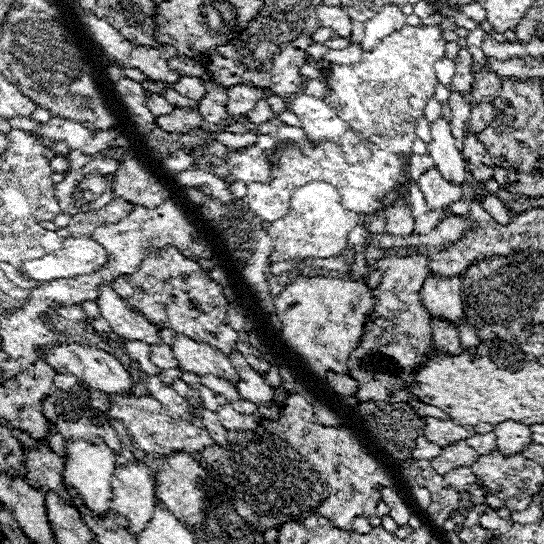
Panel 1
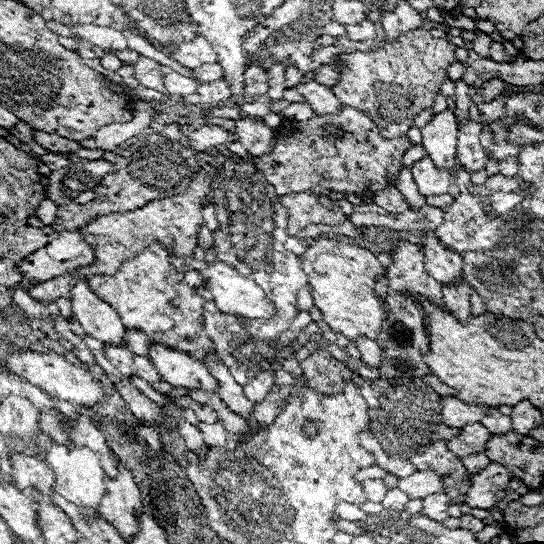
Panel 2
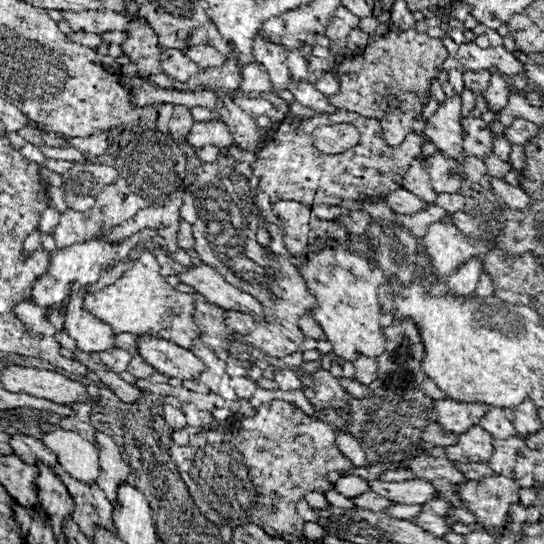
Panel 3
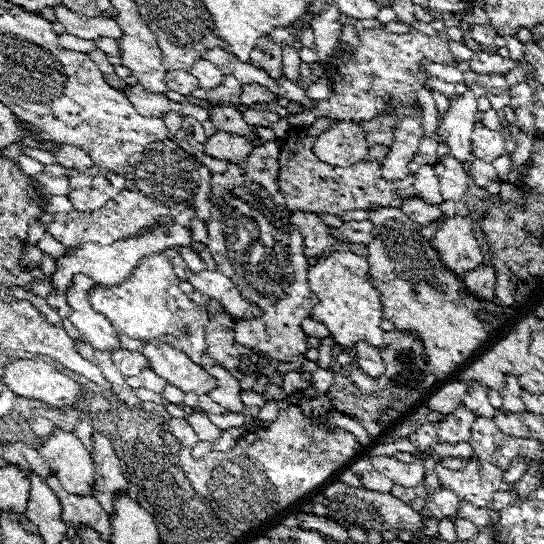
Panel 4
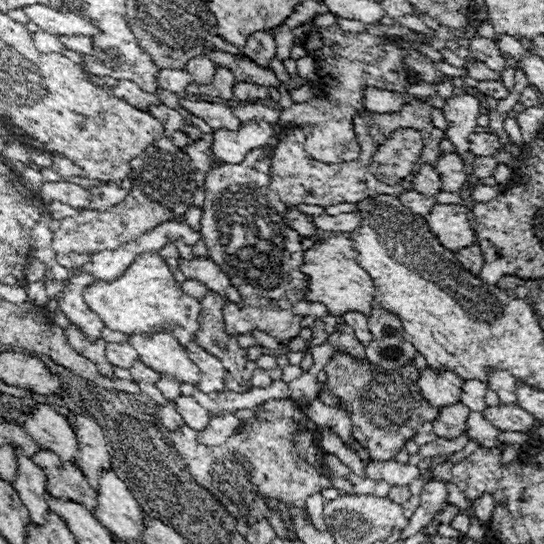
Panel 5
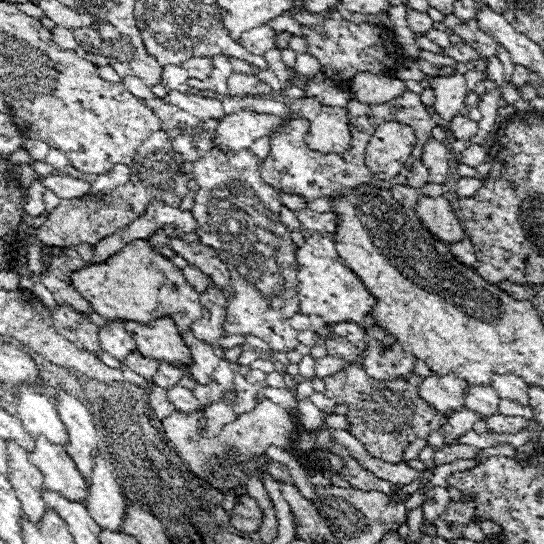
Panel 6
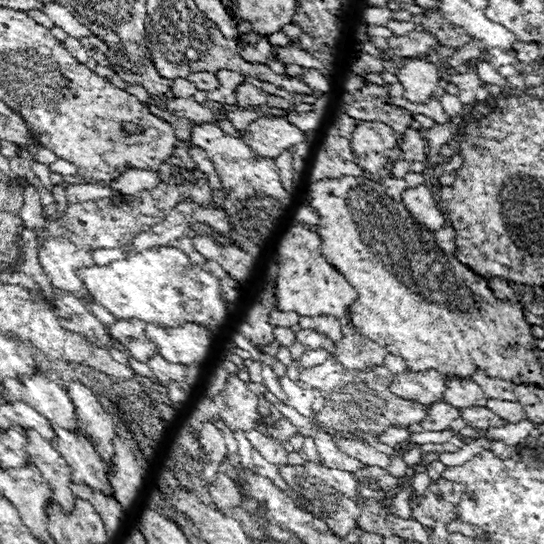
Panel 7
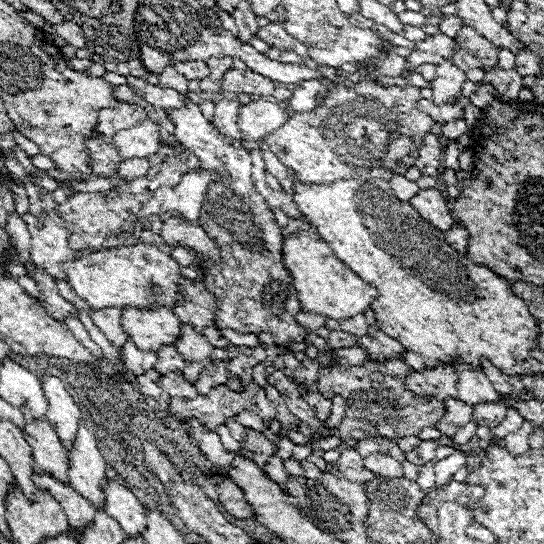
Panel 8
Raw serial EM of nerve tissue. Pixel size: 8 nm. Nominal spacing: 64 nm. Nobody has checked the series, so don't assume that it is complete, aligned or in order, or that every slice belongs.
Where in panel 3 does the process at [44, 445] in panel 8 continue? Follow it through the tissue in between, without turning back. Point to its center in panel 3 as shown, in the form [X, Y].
[92, 506]

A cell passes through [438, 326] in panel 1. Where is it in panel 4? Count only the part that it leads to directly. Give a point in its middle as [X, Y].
[481, 282]

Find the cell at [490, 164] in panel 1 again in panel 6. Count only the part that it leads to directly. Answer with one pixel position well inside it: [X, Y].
[463, 128]

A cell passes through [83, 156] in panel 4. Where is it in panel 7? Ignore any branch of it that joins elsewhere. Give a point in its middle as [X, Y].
[62, 167]

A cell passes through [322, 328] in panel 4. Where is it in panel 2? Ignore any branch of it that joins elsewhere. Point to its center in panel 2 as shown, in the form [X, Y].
[305, 299]

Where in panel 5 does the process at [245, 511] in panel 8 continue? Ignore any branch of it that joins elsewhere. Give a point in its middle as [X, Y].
[260, 536]

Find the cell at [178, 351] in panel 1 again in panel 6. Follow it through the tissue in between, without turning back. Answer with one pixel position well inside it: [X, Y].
[161, 341]

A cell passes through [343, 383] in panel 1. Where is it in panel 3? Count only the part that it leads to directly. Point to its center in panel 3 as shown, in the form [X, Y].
[367, 369]

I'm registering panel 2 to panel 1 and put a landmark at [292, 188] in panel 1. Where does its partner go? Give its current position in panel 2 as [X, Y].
[296, 165]

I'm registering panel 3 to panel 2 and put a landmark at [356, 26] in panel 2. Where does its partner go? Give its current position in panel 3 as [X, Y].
[360, 36]

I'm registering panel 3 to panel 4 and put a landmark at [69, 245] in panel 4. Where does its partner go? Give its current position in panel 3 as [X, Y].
[64, 244]

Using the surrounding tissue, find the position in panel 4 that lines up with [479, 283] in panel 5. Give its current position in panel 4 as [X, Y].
[495, 302]

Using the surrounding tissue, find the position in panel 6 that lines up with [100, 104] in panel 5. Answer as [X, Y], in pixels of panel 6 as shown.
[107, 98]

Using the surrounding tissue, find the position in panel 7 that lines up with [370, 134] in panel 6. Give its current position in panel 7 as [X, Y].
[347, 130]

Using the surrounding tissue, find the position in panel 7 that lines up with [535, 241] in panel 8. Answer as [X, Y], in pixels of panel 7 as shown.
[519, 233]

